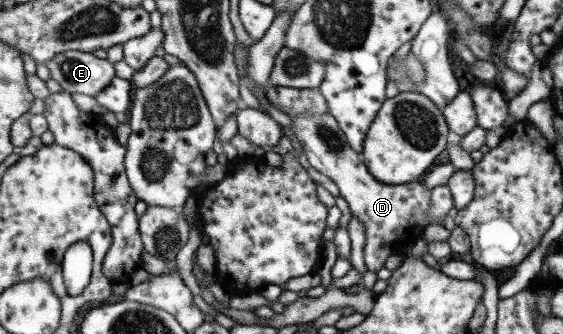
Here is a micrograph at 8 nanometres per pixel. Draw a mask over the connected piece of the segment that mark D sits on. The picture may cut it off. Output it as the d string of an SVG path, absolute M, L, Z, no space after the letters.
M290 112L290 114L287 115L290 117L290 120L292 120L290 130L294 132L296 138L303 147L304 155L307 158L309 164L313 166L315 170L327 176L331 181L333 181L337 185L337 188L339 189L339 194L348 202L351 213L354 215L354 217L358 217L358 219L360 219L360 221L364 223L364 227L366 227L367 236L367 241L365 244L365 267L367 268L367 270L371 270L375 273L378 272L378 270L382 270L382 268L386 266L386 262L388 262L388 258L390 258L392 254L402 253L406 246L414 244L414 242L416 242L418 238L422 239L422 234L424 234L423 230L426 230L426 228L430 226L428 216L430 214L430 206L432 204L433 199L433 192L424 184L424 182L420 183L418 181L414 181L408 184L393 185L379 181L377 177L375 177L373 173L370 172L370 169L363 160L362 155L358 154L358 152L354 152L354 148L349 145L349 141L346 138L345 132L342 130L342 127L339 126L338 120L336 120L336 118L331 113L326 113L325 115L320 116L312 116L310 115L310 113L308 113L308 115L306 115L306 113L298 115L298 113Z

